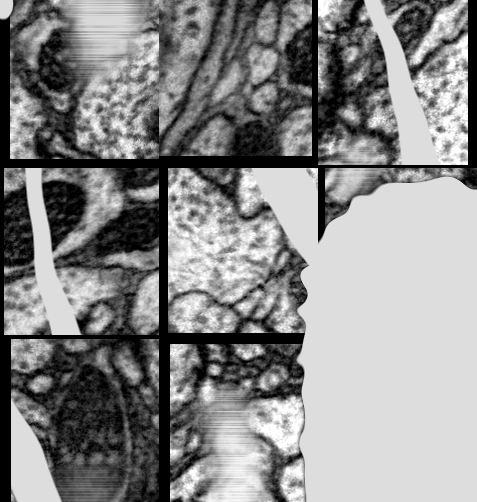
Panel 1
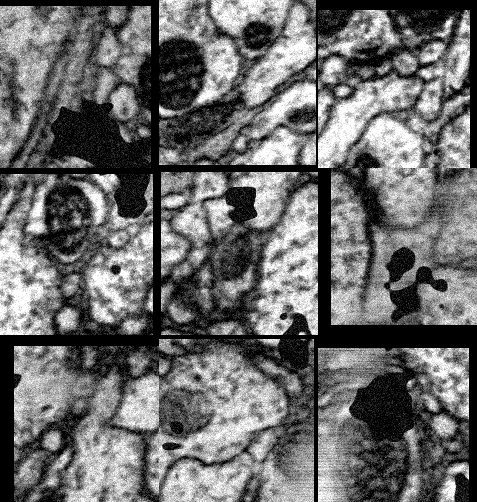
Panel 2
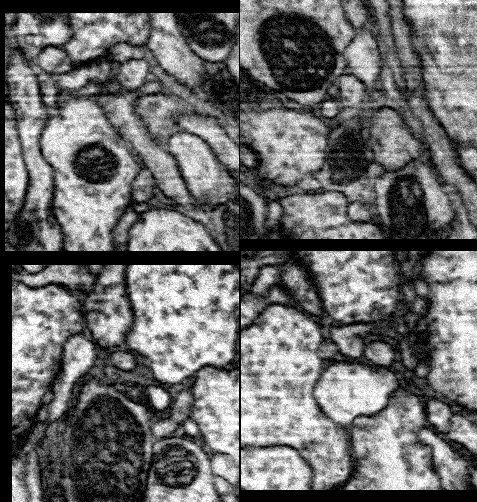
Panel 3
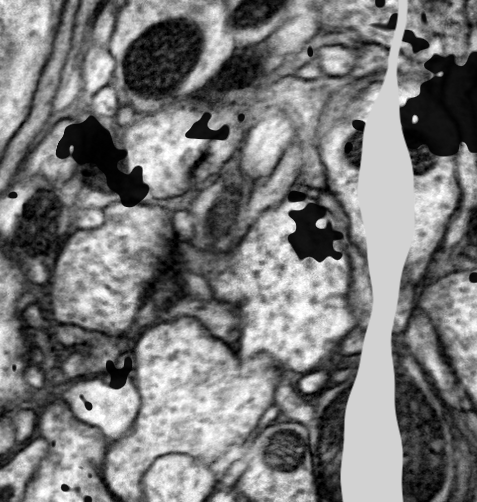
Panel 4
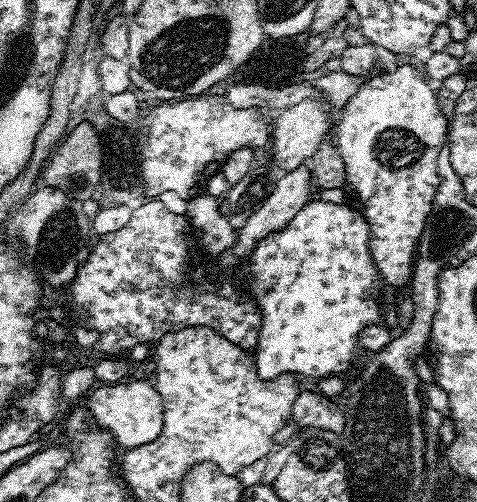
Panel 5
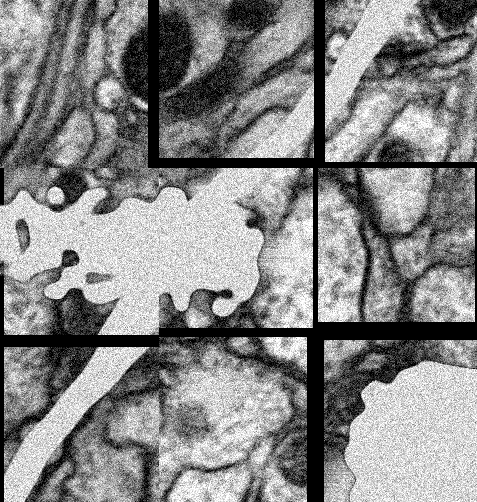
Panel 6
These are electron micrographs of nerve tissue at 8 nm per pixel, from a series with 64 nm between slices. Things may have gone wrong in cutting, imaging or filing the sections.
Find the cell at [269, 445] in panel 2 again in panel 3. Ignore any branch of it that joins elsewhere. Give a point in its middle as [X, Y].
[221, 466]

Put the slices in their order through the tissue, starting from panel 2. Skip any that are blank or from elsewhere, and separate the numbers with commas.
2, 6, 3, 4, 1, 5

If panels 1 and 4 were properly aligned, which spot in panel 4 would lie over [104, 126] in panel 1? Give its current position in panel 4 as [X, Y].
[86, 296]

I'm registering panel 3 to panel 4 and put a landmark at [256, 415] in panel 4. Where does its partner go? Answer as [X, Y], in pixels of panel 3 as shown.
[205, 430]

